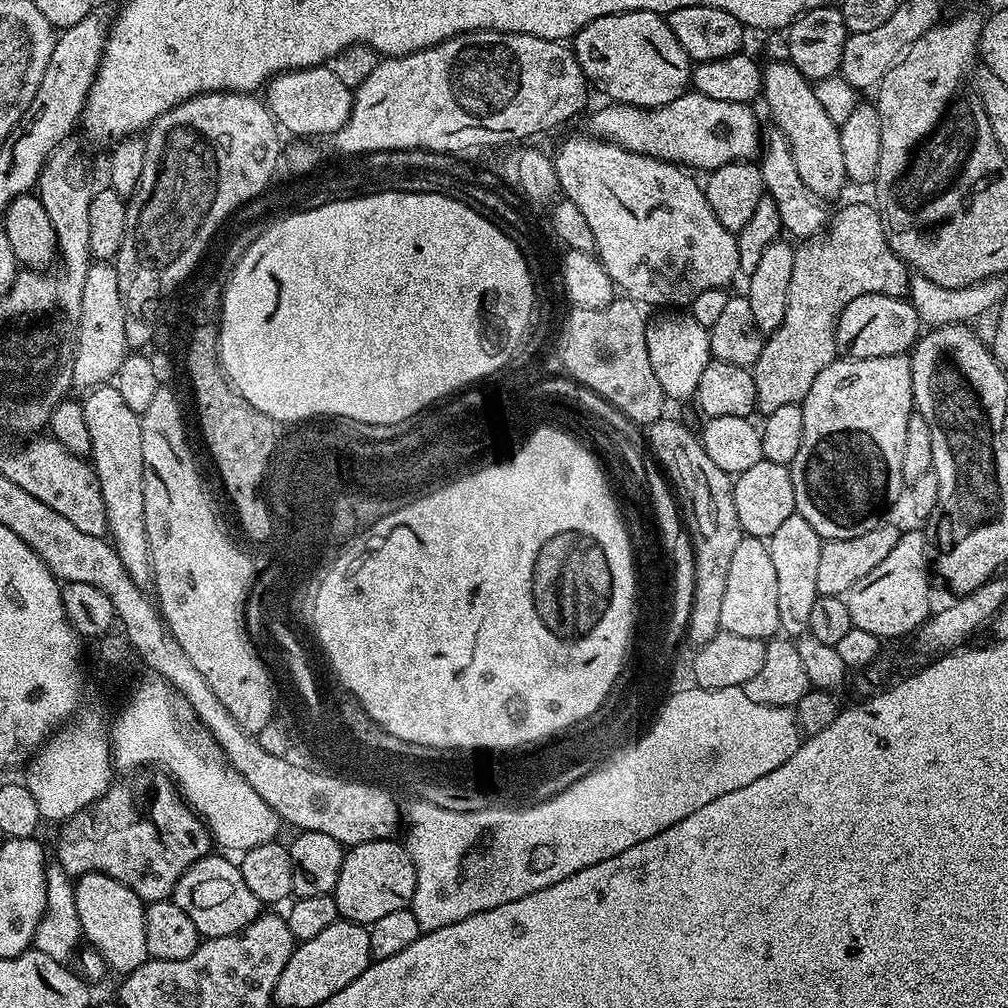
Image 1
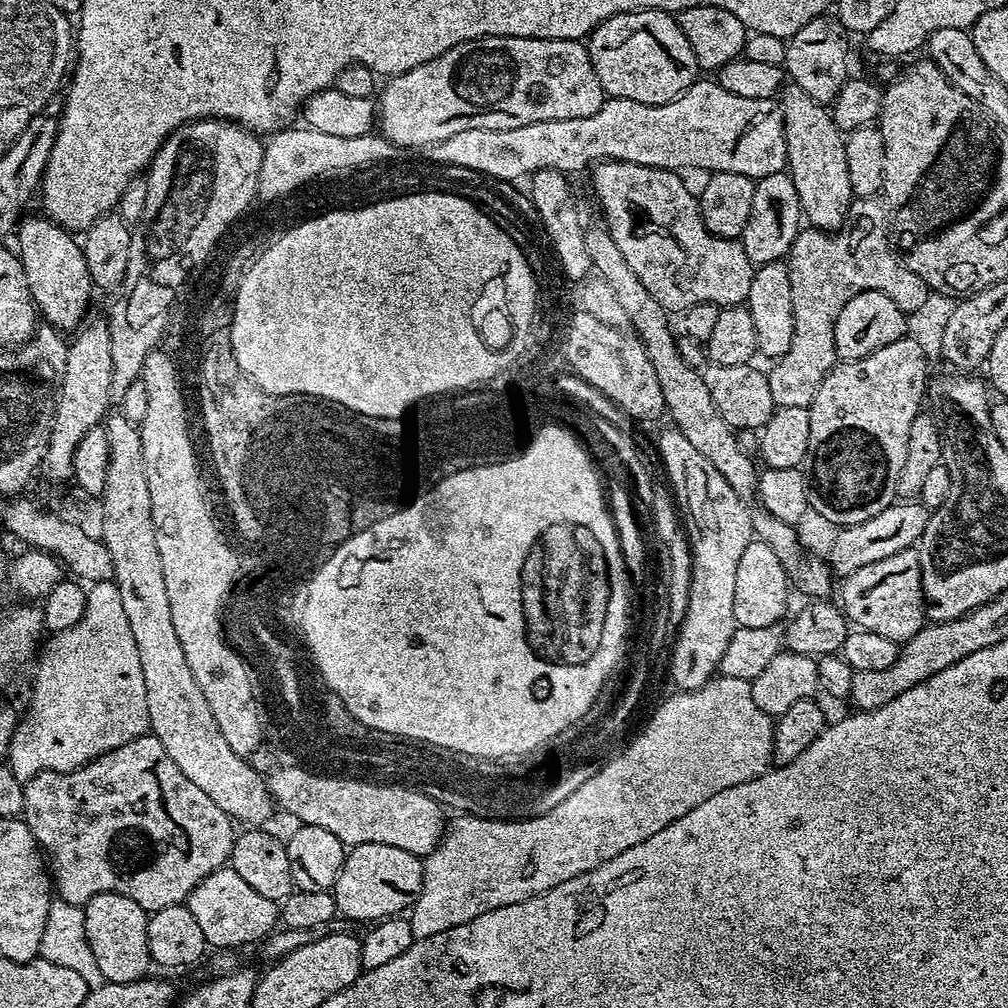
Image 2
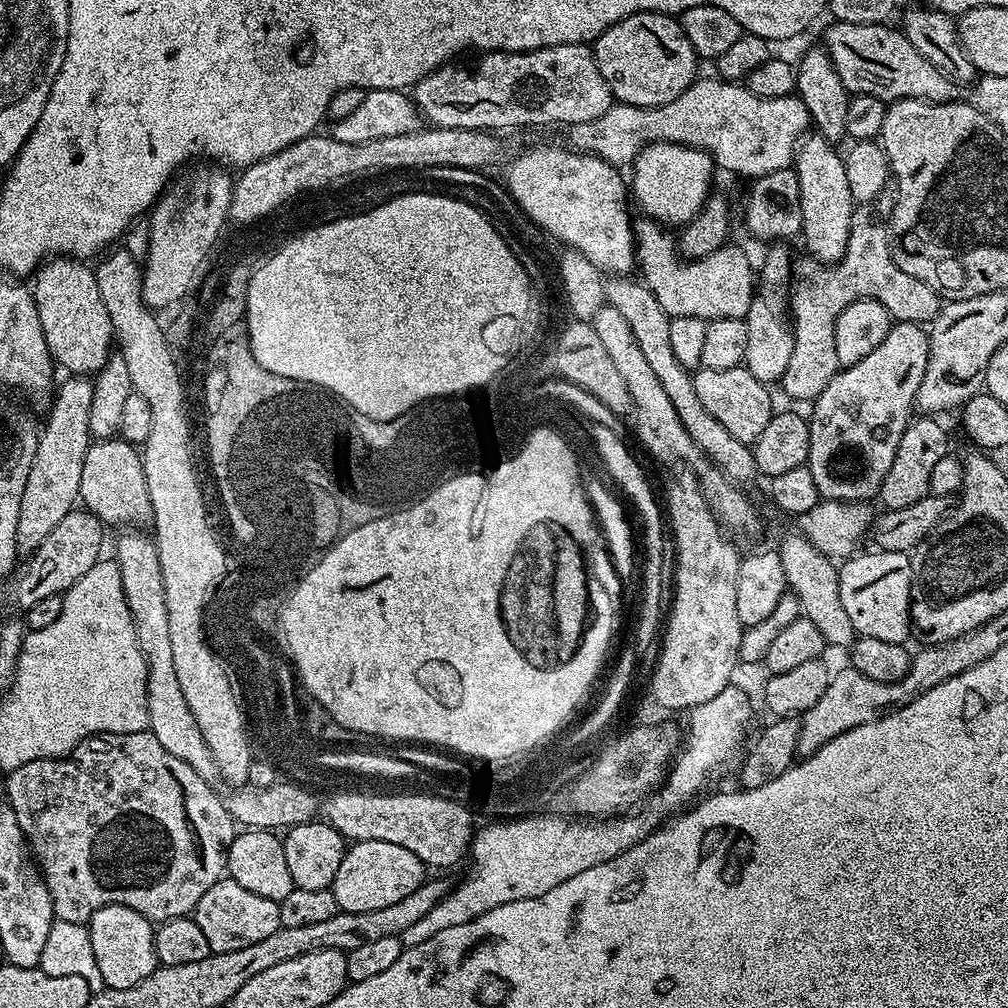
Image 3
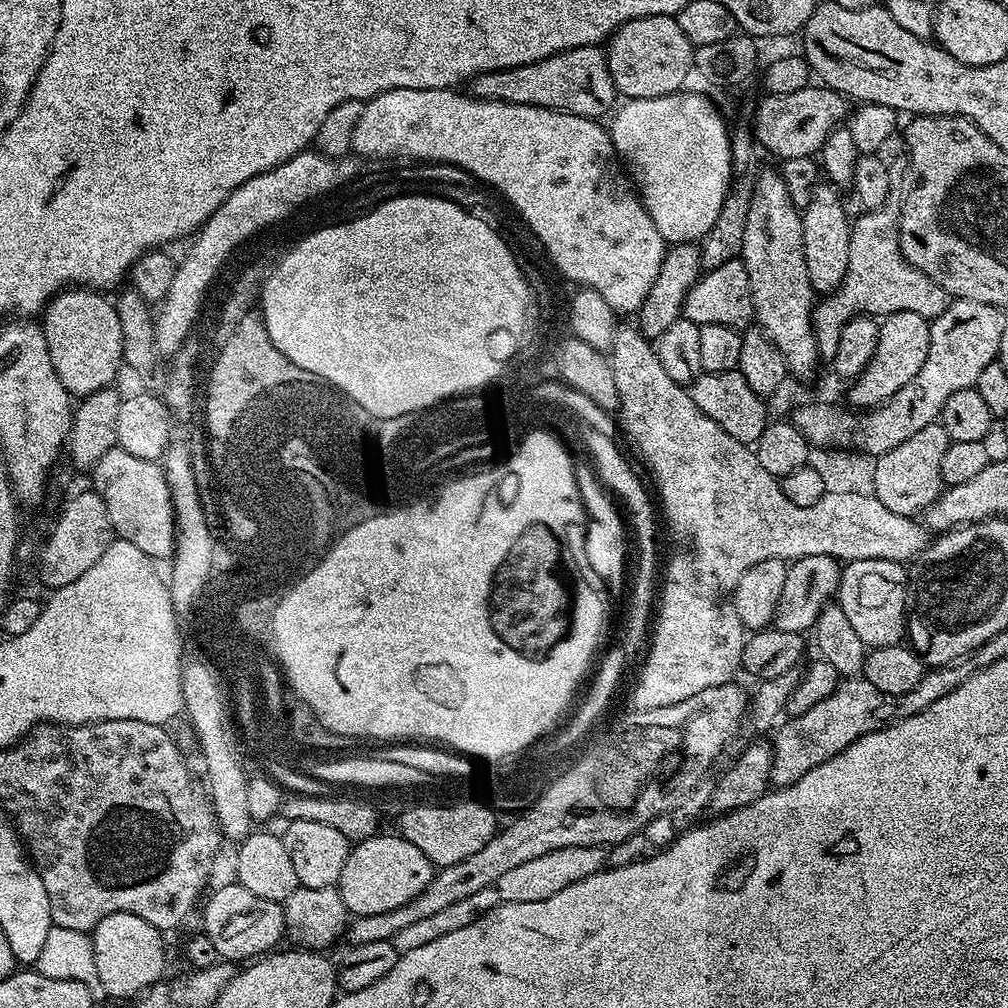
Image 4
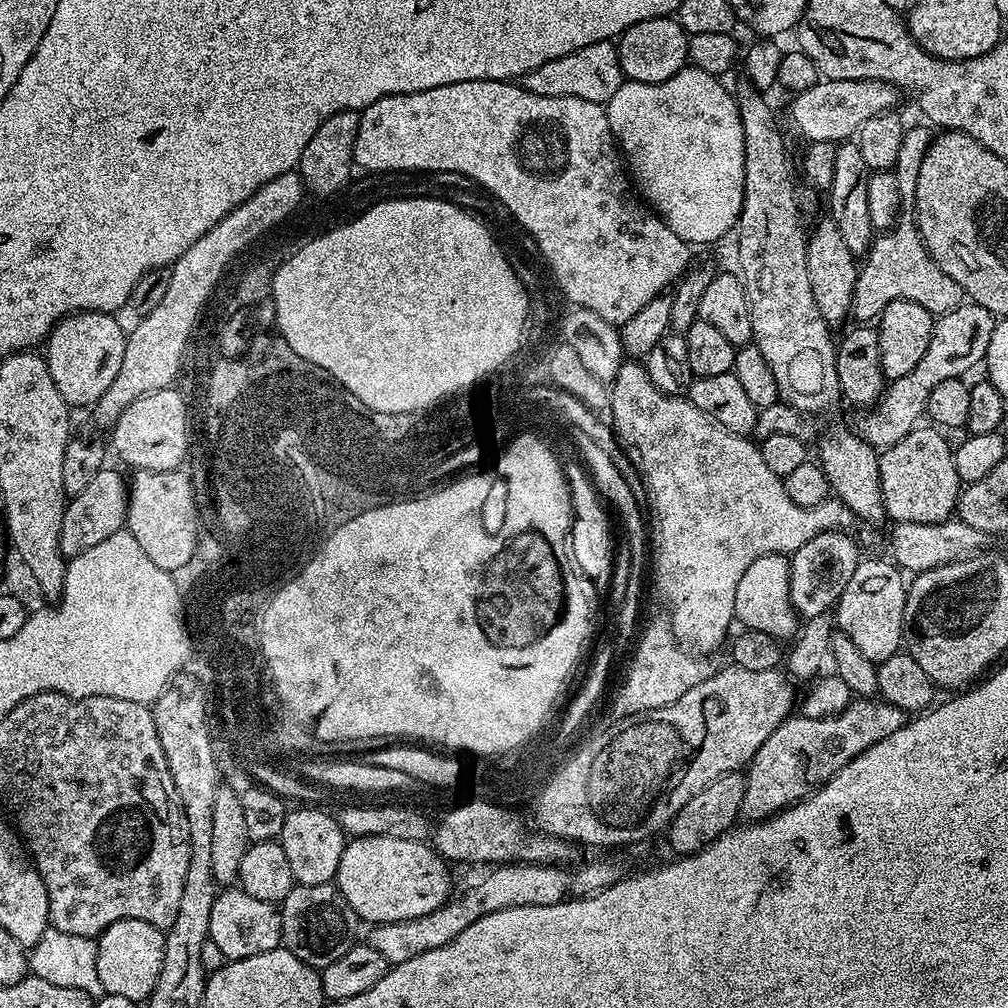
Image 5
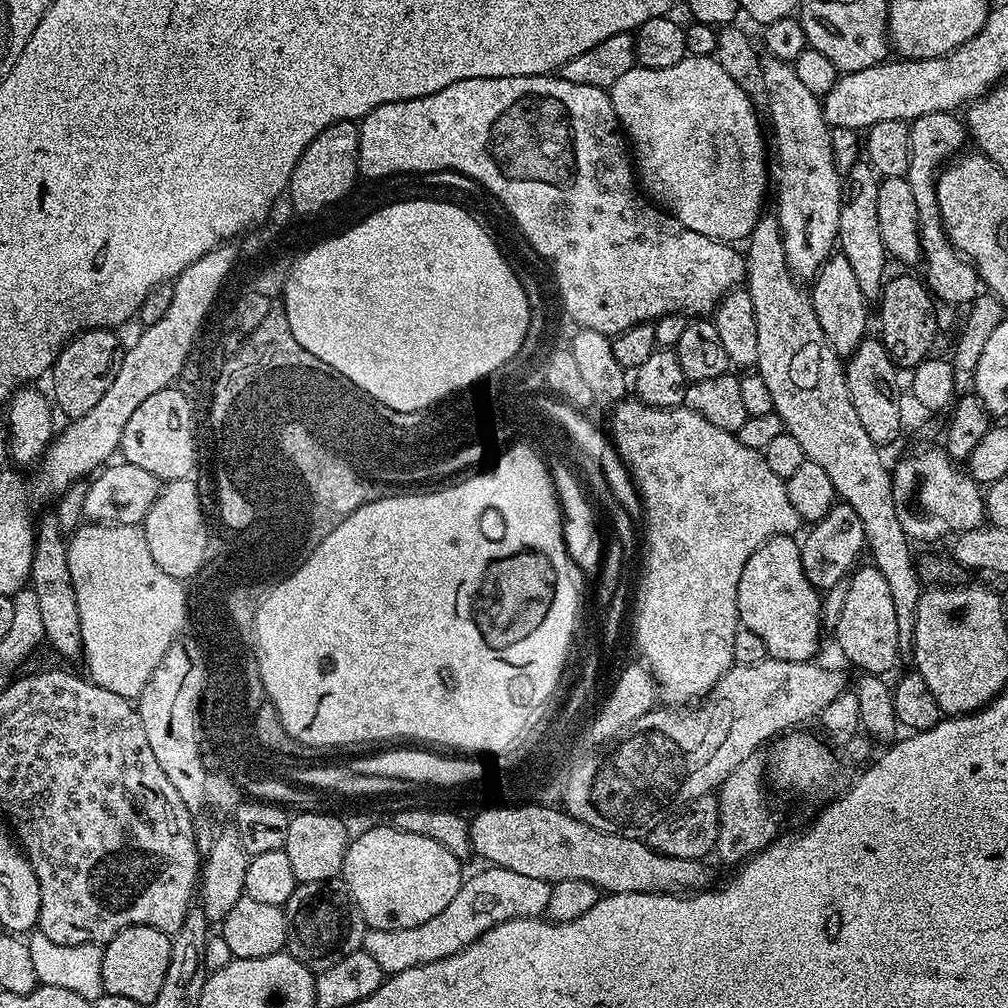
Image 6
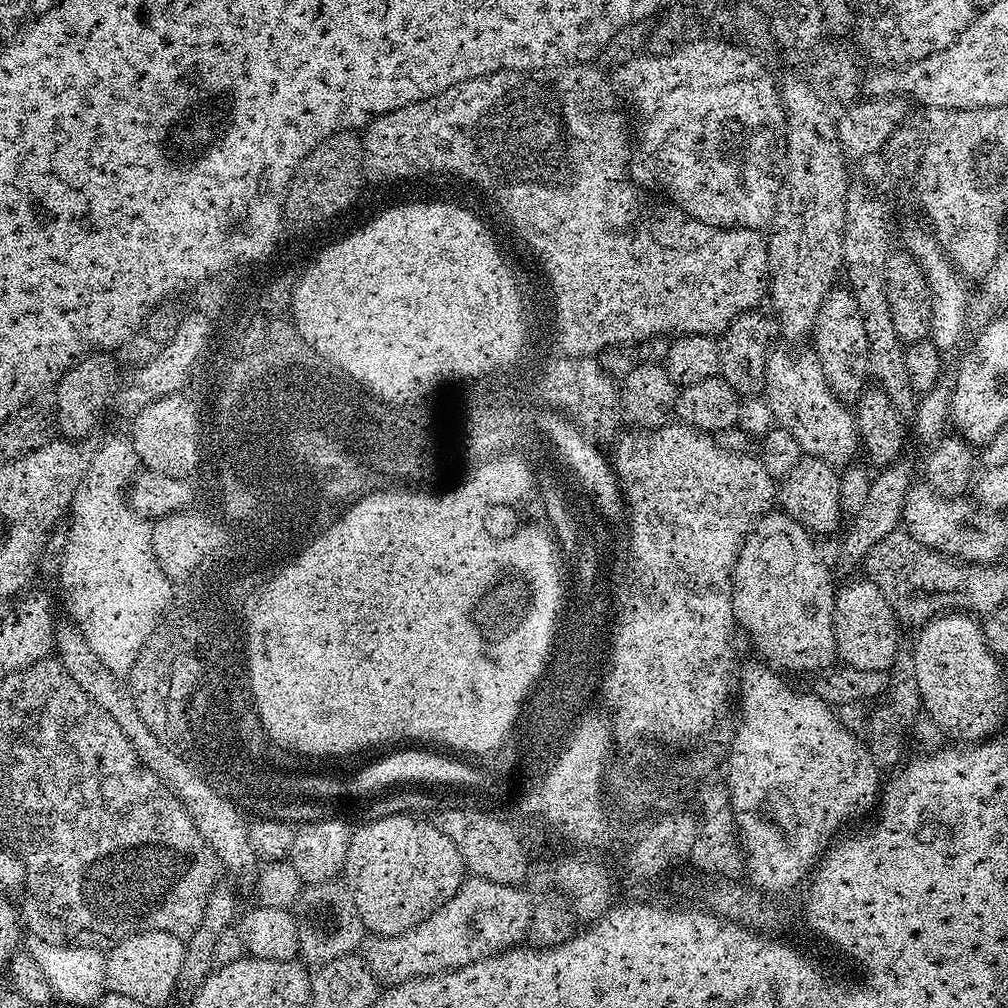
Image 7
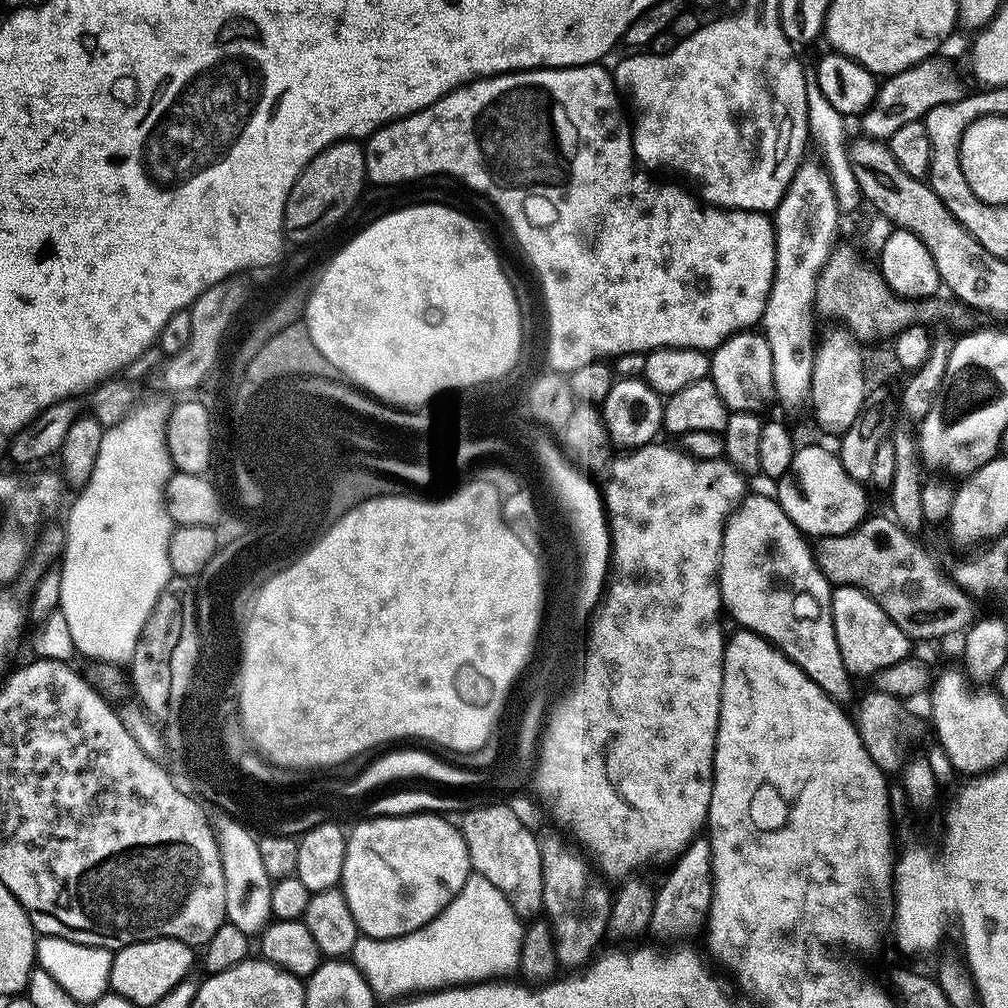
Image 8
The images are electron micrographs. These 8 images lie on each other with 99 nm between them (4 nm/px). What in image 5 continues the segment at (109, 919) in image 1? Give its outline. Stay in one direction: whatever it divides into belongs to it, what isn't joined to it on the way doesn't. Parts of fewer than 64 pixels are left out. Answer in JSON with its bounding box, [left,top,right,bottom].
[96,920,165,1001]

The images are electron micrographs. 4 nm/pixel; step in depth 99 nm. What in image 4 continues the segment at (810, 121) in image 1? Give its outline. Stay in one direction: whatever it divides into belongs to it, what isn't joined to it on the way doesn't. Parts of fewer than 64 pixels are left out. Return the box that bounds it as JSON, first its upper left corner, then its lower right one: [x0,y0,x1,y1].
[802,182,852,294]

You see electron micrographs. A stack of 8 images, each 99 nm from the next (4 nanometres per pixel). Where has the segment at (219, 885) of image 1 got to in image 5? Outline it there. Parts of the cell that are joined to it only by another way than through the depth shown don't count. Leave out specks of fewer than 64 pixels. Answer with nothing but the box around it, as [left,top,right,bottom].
[208,886,282,961]

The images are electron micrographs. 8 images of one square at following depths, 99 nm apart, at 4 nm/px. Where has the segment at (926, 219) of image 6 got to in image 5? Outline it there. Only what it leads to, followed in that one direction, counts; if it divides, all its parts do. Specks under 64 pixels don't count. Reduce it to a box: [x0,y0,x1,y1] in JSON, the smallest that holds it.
[852,127,965,321]

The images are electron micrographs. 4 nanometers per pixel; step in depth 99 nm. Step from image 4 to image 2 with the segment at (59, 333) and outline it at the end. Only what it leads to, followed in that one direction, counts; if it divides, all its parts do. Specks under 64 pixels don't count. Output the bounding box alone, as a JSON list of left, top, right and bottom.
[14,214,94,334]

